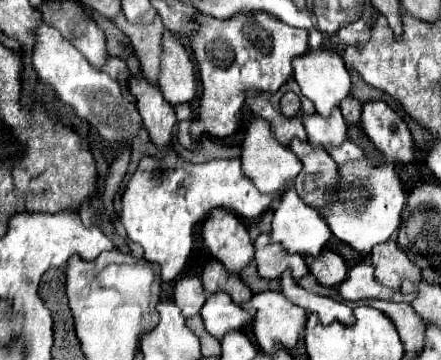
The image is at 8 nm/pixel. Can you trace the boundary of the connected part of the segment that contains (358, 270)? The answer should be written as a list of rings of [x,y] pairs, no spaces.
[[[359,263],[349,271],[345,283],[339,285],[339,295],[345,301],[359,299],[381,299],[381,283],[375,279],[375,269],[371,263]]]

